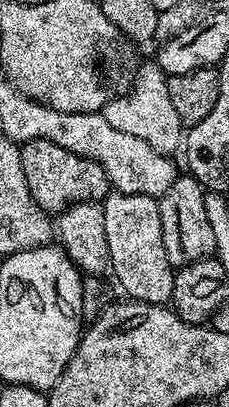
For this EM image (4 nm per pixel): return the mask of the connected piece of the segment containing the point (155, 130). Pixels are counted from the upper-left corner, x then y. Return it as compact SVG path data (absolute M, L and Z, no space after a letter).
M149 62L136 69L133 74L133 87L128 92L107 102L103 115L115 130L123 130L123 134L135 134L151 146L151 150L159 150L159 154L173 156L183 144L183 125L171 97L167 95L167 77L165 71L156 62Z

